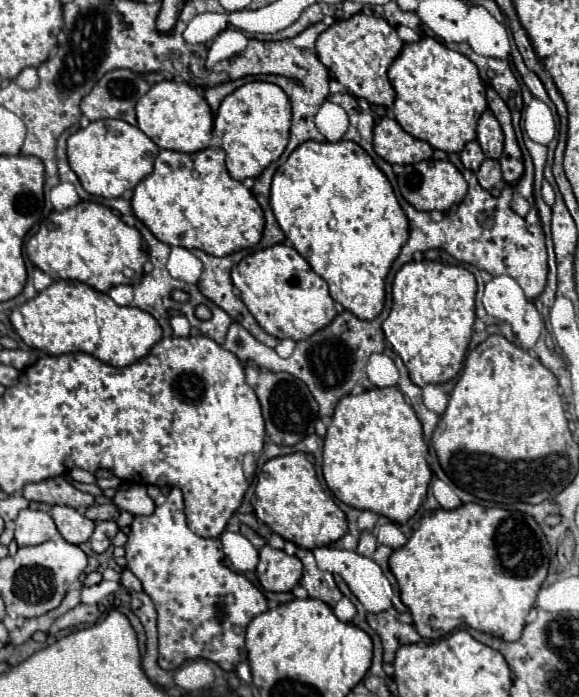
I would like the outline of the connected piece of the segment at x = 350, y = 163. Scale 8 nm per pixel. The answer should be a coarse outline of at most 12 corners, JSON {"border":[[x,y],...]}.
{"border":[[304,142],[270,206],[330,296],[384,308],[408,218],[356,142]]}

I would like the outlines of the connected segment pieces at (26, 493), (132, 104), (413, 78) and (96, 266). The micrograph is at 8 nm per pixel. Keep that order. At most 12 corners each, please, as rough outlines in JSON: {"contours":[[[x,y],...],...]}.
{"contours":[[[62,476],[26,484],[34,502],[88,508],[94,496],[76,490]],[[106,72],[80,102],[88,120],[136,124],[150,90],[142,74]],[[436,38],[388,68],[396,120],[444,152],[476,140],[478,66]],[[110,208],[50,212],[26,254],[52,280],[100,292],[148,260]]]}

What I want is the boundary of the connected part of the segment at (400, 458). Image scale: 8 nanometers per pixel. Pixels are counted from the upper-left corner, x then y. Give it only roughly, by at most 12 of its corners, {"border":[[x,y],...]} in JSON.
{"border":[[396,388],[348,394],[324,438],[344,504],[406,524],[428,446]]}

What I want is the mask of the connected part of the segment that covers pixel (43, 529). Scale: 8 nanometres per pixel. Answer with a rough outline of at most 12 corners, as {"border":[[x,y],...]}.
{"border":[[44,510],[16,518],[18,546],[36,546],[58,534]]}

